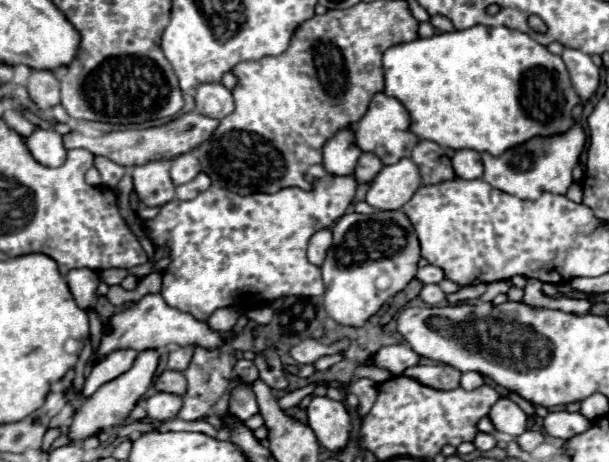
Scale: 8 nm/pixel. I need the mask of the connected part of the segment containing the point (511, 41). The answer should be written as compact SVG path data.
M472 26L430 38L416 38L406 44L392 46L382 58L384 94L400 100L410 114L410 130L424 140L432 140L442 148L490 152L500 156L504 150L530 140L532 136L560 134L572 126L572 108L580 102L568 70L560 56L548 52L524 32L504 26Z

